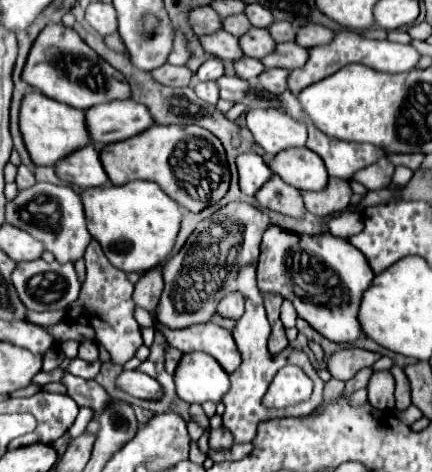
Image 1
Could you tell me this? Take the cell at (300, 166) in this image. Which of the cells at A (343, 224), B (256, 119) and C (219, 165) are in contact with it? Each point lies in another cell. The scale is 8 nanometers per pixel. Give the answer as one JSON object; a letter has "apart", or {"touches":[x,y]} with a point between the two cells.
{"A":"apart","B":{"touches":[287,148]},"C":"apart"}

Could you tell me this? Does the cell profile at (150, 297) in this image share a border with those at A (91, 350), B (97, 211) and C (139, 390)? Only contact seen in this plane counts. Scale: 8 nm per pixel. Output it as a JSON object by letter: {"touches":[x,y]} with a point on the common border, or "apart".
{"A":"apart","B":{"touches":[150,268]},"C":"apart"}

